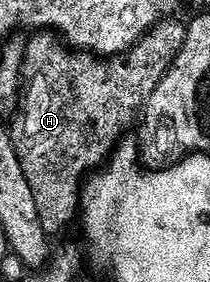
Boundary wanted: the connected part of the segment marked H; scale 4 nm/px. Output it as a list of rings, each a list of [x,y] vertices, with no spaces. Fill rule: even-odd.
[[[162,19],[158,21],[152,30],[146,33],[132,49],[127,50],[126,53],[118,53],[115,57],[99,57],[92,53],[78,51],[66,44],[58,34],[52,31],[37,31],[30,36],[33,38],[30,39],[29,45],[26,44],[24,46],[23,109],[25,105],[25,114],[21,117],[21,137],[19,133],[16,142],[19,163],[23,163],[23,175],[27,175],[27,183],[31,183],[31,191],[35,195],[35,203],[39,206],[39,217],[43,222],[43,231],[47,231],[51,235],[57,235],[57,233],[63,232],[72,221],[76,222],[78,220],[83,186],[86,184],[87,178],[94,171],[100,170],[108,162],[109,158],[113,156],[119,142],[128,134],[125,132],[132,127],[133,120],[136,117],[138,120],[139,114],[148,106],[149,96],[155,91],[155,87],[159,87],[159,83],[165,78],[167,71],[175,63],[179,51],[183,51],[186,26],[184,24],[180,25],[179,22],[173,20],[177,19]]]

